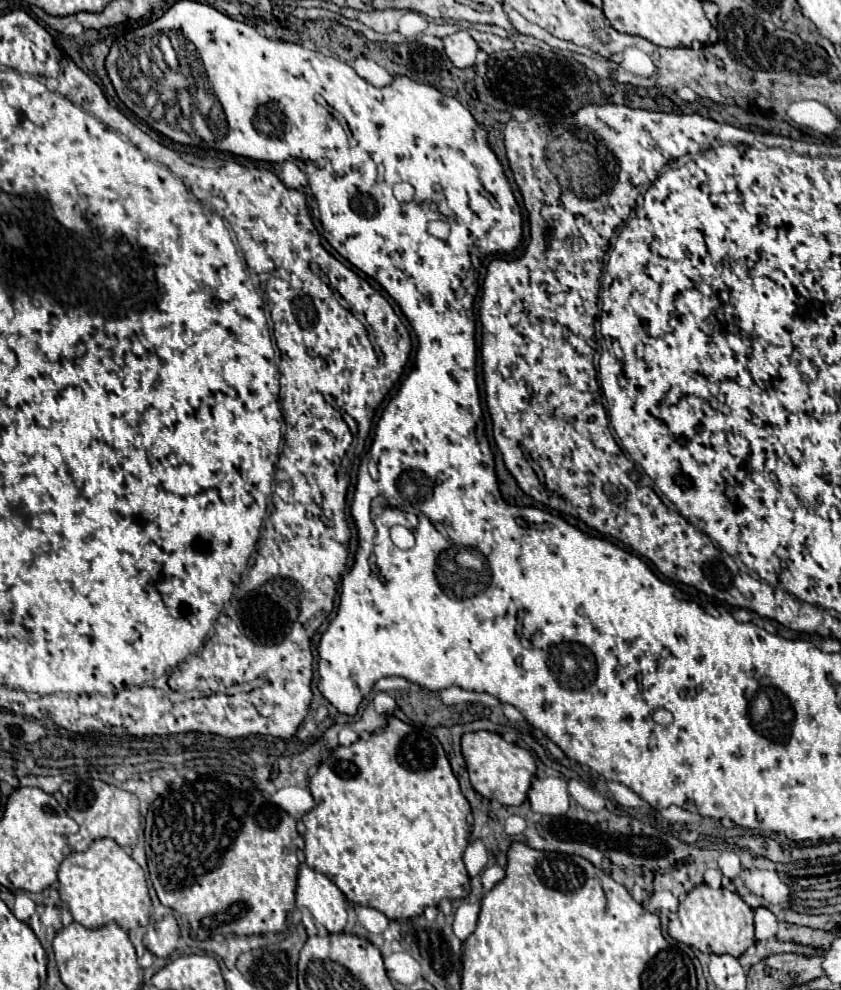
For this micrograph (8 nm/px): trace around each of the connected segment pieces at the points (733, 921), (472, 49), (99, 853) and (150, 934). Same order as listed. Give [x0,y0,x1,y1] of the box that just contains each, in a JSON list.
[[668,885,754,957],[442,31,478,69],[58,839,152,931],[144,915,180,959]]

